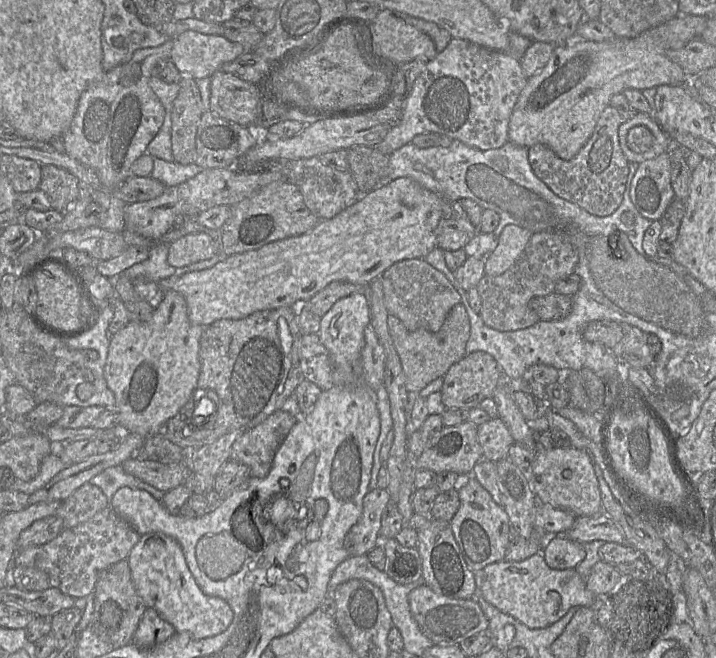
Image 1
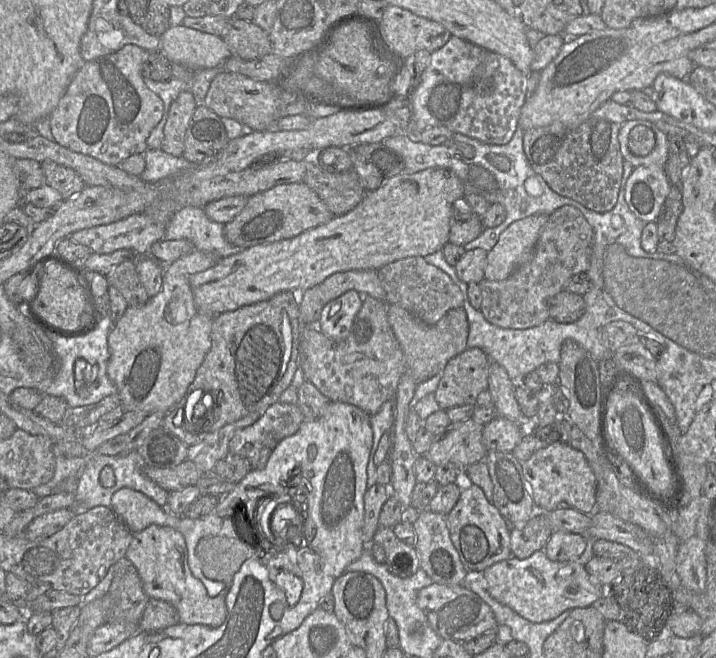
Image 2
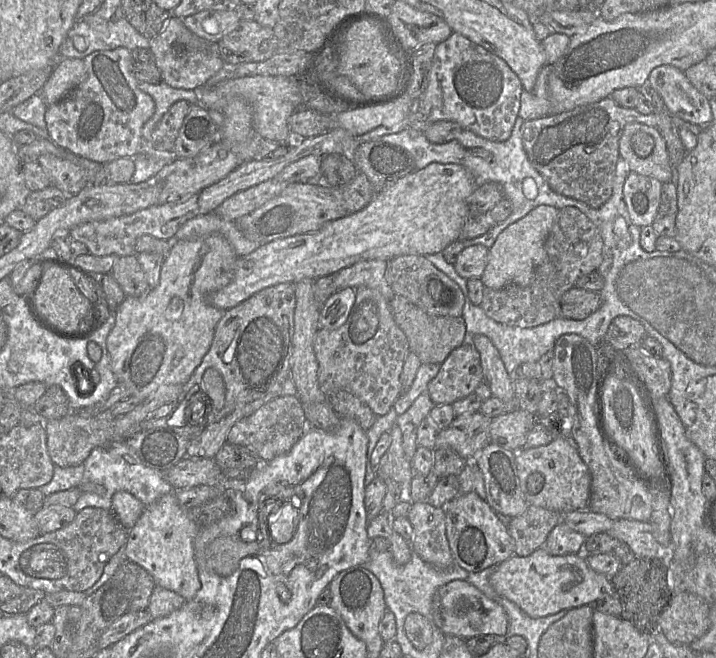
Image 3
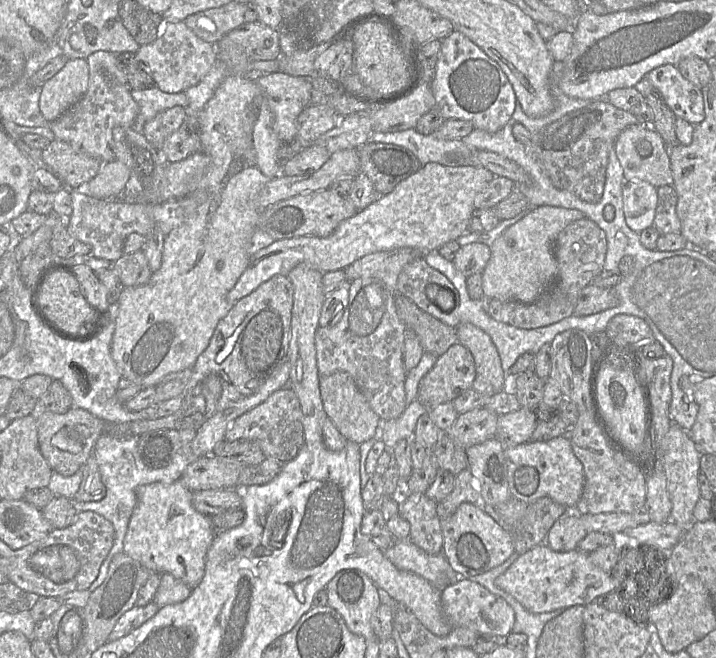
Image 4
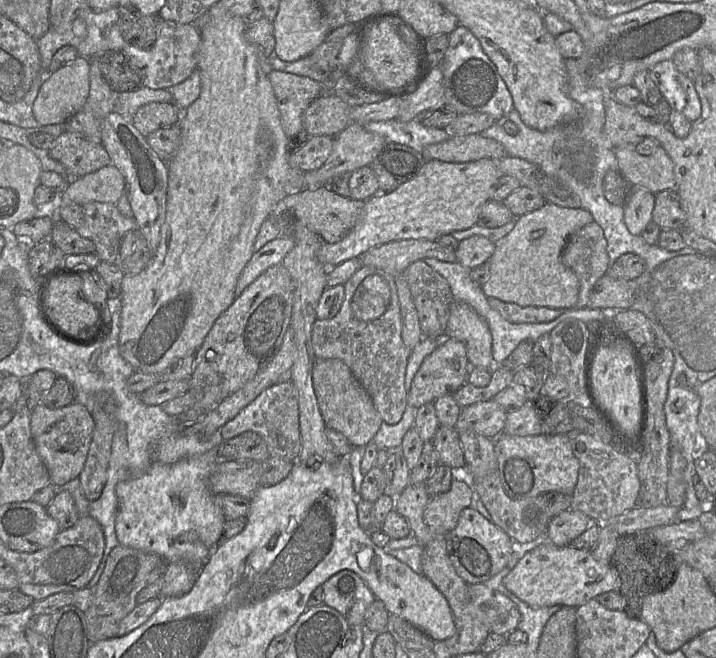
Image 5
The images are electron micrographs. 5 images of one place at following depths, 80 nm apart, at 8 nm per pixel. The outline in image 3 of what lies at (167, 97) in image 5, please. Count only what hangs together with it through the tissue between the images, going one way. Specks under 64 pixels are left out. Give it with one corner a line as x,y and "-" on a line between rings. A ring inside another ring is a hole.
163,81
160,84
138,82
138,87
141,91
150,95
155,102
155,112
142,128
142,147
151,143
152,133
156,125
174,103
180,100
185,100
190,105
199,103
199,90
173,88

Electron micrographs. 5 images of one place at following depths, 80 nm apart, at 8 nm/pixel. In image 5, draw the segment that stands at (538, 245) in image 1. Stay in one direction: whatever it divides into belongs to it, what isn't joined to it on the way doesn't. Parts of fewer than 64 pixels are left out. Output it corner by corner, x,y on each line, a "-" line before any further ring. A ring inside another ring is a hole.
592,221
574,232
563,249
561,259
579,279
575,308
588,307
594,284
608,271
609,256
603,229
-
488,297
487,300
491,308
497,311
505,320
517,324
550,322
566,311
566,309
561,308
520,306
493,297

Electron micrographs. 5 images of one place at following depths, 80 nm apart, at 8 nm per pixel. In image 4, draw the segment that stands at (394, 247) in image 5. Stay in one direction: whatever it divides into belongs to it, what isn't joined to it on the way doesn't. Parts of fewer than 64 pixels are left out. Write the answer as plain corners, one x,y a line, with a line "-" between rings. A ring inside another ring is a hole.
404,247
365,255
345,268
346,280
350,282
358,278
378,278
391,292
396,293
398,276
403,267
417,258
425,259
428,252
430,251

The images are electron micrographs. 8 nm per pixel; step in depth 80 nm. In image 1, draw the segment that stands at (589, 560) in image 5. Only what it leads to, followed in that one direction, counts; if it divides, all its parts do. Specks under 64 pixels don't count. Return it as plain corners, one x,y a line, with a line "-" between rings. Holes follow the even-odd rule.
542,553
523,561
496,562
474,574
477,589
488,603
533,629
546,628
560,620
572,607
590,607
596,599
576,569
552,569

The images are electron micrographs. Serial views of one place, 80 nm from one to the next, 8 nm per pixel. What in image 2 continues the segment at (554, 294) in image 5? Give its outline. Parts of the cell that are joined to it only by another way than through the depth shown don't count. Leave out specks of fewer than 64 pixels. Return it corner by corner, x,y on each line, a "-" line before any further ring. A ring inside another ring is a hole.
535,214
510,224
487,253
484,279
504,280
526,263
532,257
540,232
548,219
549,215

